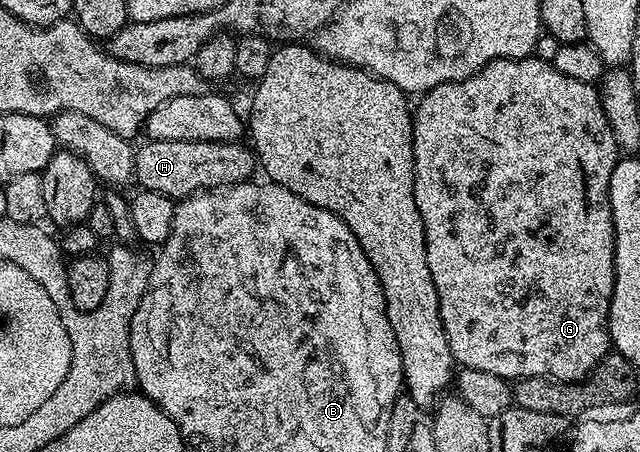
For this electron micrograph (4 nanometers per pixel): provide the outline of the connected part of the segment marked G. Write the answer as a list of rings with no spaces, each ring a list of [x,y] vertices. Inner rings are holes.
[[[532,54],[520,60],[494,60],[469,78],[442,84],[431,88],[418,97],[419,105],[414,105],[411,122],[411,145],[415,155],[415,201],[417,210],[421,214],[423,233],[425,234],[425,250],[429,262],[429,274],[433,274],[433,286],[437,286],[437,302],[441,310],[441,322],[449,342],[449,350],[453,354],[456,365],[473,370],[486,370],[488,374],[497,374],[508,382],[524,380],[525,378],[545,378],[546,380],[559,380],[563,384],[573,384],[586,380],[603,360],[608,352],[612,351],[611,331],[607,328],[607,316],[611,312],[611,299],[615,285],[615,227],[611,217],[611,203],[609,202],[609,178],[613,178],[613,170],[621,159],[621,149],[615,140],[613,130],[609,126],[609,118],[603,109],[603,97],[595,84],[577,82],[577,78],[565,78],[561,70],[555,68],[550,60],[540,60]]]

